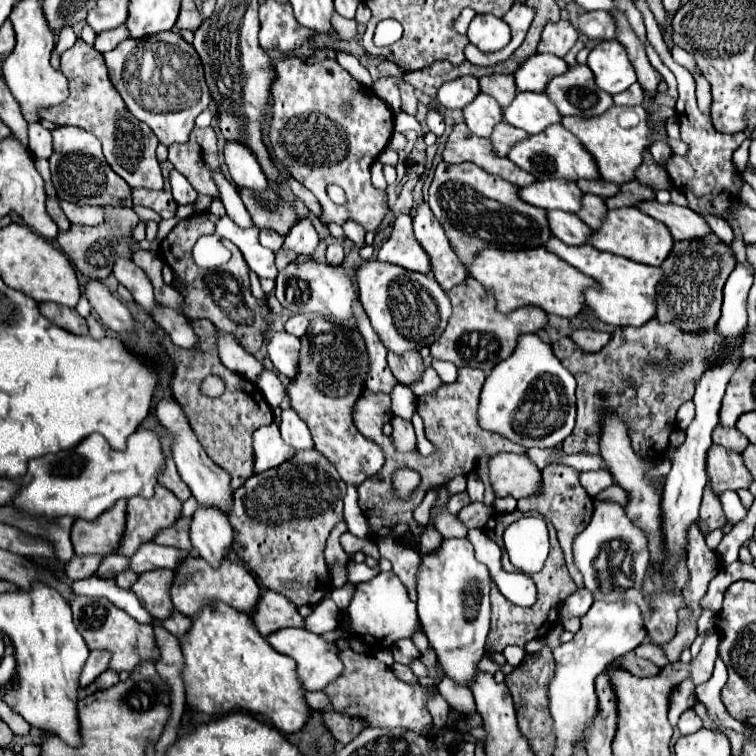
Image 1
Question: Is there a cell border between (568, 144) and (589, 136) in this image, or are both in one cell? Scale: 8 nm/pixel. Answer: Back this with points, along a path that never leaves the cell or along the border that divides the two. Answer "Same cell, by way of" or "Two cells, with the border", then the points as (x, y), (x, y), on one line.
Two cells, with the border (561, 122), (565, 129), (575, 135), (587, 148), (587, 151), (593, 154), (602, 180)

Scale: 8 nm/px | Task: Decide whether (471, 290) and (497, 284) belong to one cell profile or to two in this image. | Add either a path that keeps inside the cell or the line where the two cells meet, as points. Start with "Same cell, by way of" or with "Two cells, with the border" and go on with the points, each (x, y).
Two cells, with the border (468, 276), (471, 276), (473, 277), (473, 279), (479, 281), (481, 285), (484, 285), (493, 294), (493, 297), (496, 299), (497, 309), (501, 312)

